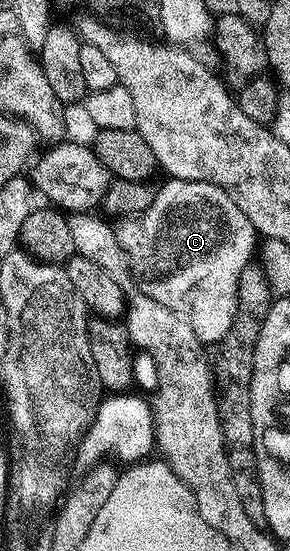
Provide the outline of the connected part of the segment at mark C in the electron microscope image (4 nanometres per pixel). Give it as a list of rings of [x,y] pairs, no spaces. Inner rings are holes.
[[[167,179],[164,182],[163,186],[155,189],[153,203],[149,203],[146,211],[138,219],[124,224],[127,226],[121,229],[123,249],[137,274],[138,288],[157,299],[157,303],[169,307],[169,311],[177,311],[177,315],[193,327],[193,335],[197,335],[199,341],[218,343],[229,327],[233,327],[235,312],[239,310],[241,271],[252,264],[257,253],[255,228],[249,219],[245,219],[245,211],[241,211],[241,207],[237,207],[221,187],[200,181]]]

